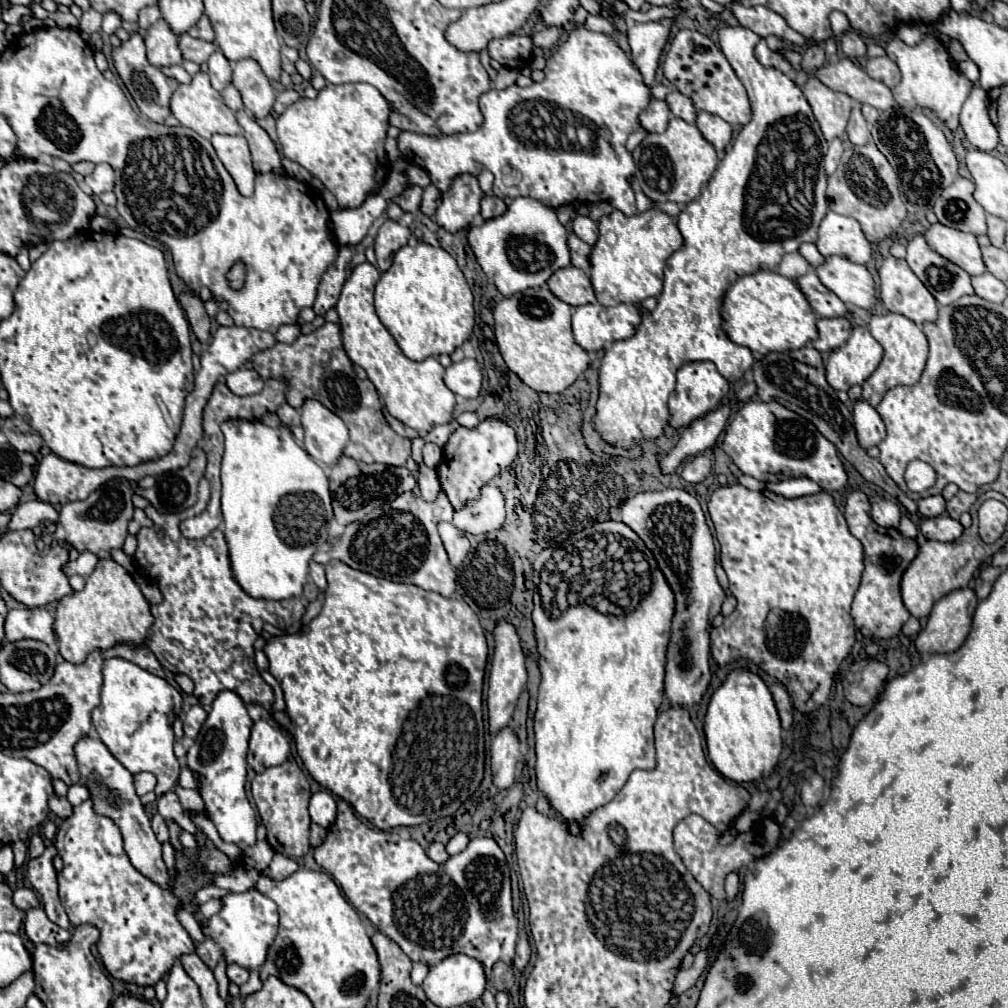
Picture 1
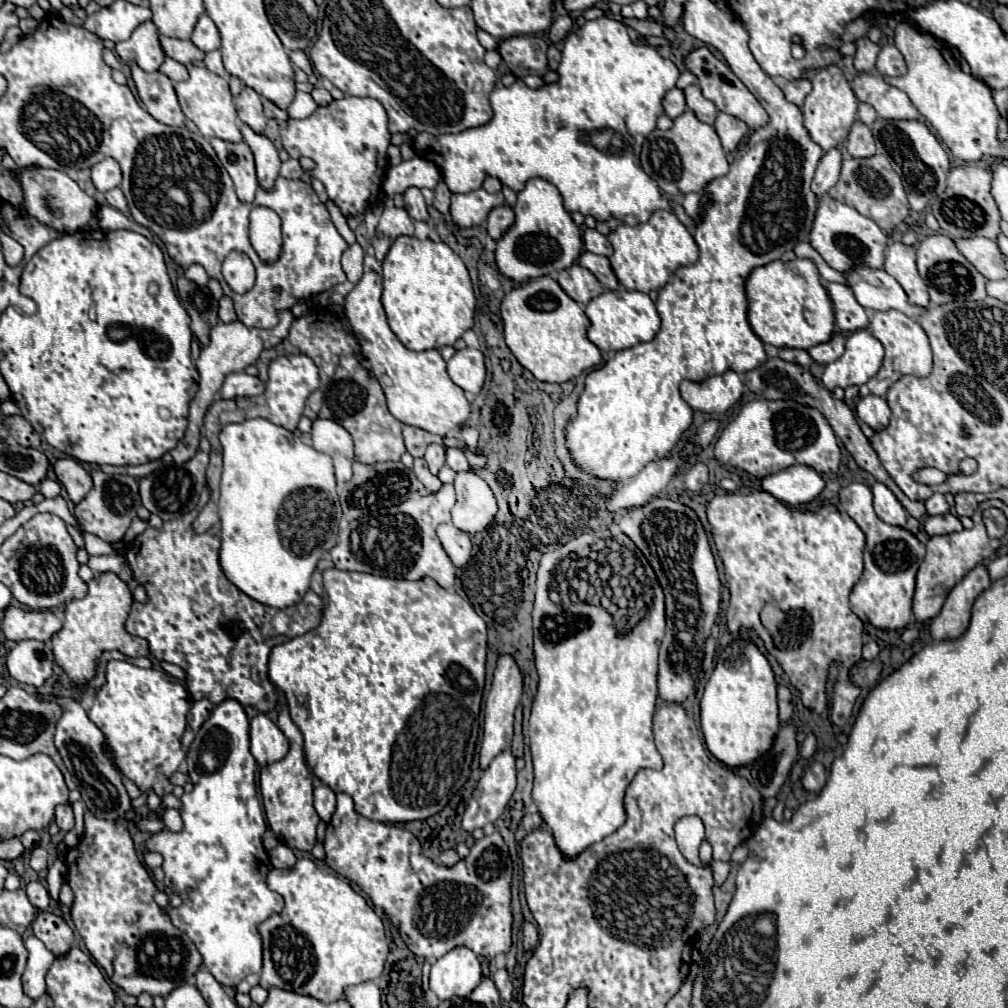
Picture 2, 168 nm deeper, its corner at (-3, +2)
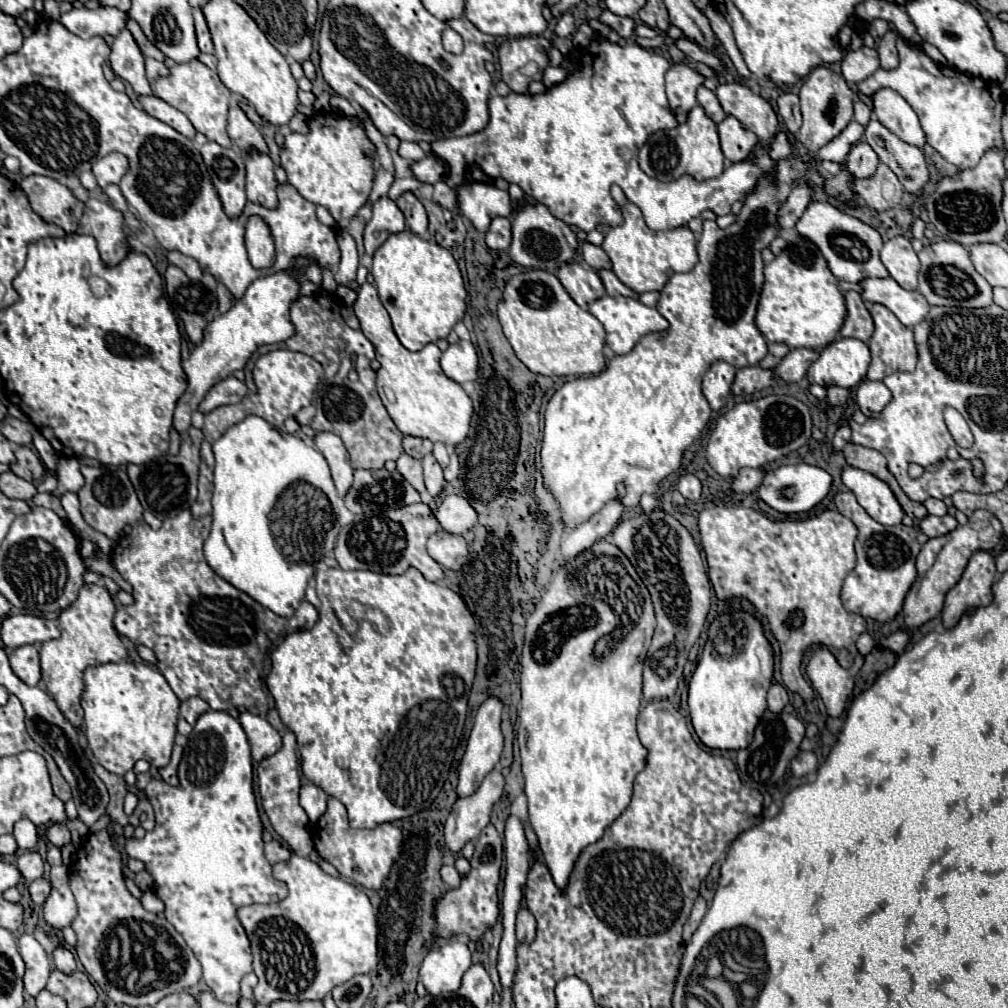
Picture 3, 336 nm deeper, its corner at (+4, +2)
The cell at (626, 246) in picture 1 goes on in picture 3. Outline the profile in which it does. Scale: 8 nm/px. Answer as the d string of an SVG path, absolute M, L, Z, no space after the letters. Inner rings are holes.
M629 202L623 204L623 218L623 226L611 228L605 234L601 248L611 258L615 276L633 292L661 292L675 272L687 272L695 266L695 236L687 226L665 232L651 232L641 216L641 210Z

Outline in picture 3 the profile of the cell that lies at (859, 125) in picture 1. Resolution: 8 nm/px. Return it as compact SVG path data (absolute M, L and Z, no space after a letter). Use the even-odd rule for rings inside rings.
M861 138L855 142L847 154L847 170L857 178L867 178L875 172L875 166L879 164L877 154L871 150L871 146Z

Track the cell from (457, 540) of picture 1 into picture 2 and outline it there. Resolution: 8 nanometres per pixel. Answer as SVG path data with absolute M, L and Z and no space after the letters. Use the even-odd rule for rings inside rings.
M442 524L438 526L438 540L444 548L444 552L448 554L448 558L452 560L454 566L464 566L470 560L470 550L472 550L472 542L470 536L462 530L458 530L454 524Z

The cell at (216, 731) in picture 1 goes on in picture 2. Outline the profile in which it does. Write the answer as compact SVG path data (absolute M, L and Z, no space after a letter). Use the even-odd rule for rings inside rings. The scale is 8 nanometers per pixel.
M226 700L212 710L210 718L200 726L194 742L190 744L186 764L194 790L180 798L184 828L180 832L164 828L162 832L152 834L144 846L148 852L162 854L162 870L166 874L164 886L170 886L172 892L182 898L182 904L170 910L172 924L186 932L186 936L196 944L206 970L222 986L236 988L242 978L252 972L260 972L262 968L262 940L258 934L258 924L284 908L284 898L266 886L266 874L272 868L262 846L266 822L256 796L256 760L250 754L248 716L238 702Z

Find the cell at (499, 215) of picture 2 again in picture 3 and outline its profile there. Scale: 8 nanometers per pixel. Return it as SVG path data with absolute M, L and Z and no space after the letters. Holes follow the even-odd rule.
M493 218L487 232L485 232L485 244L491 250L505 250L511 244L511 222L509 218Z

